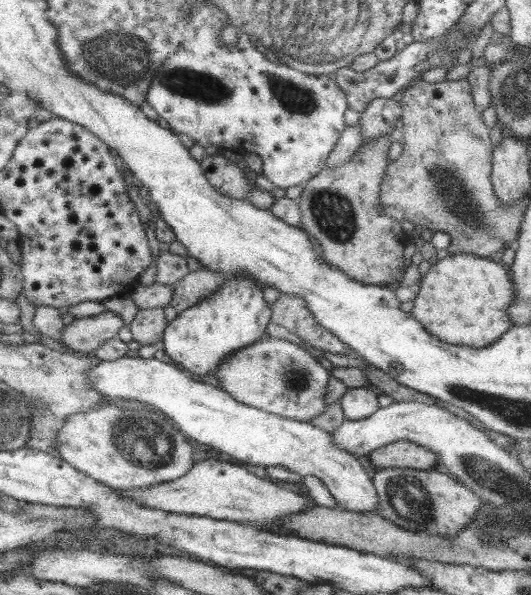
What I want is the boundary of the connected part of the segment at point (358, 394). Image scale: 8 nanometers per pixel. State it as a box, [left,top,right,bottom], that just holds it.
[341,387,380,421]

